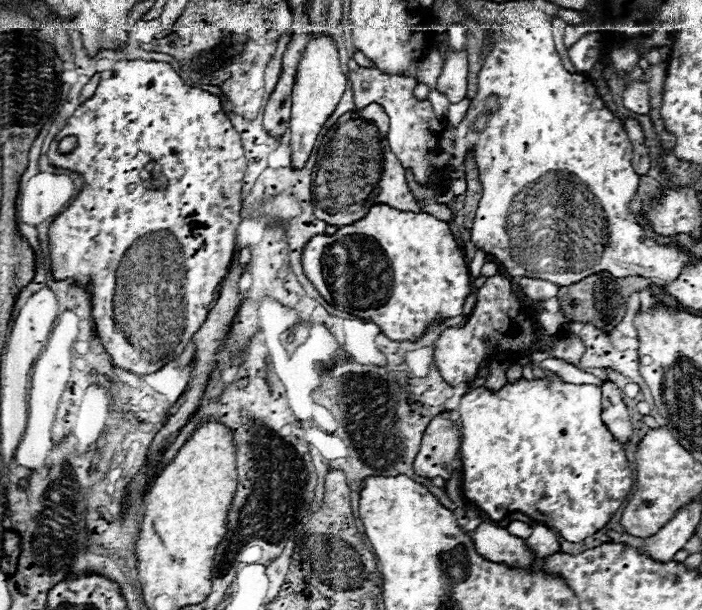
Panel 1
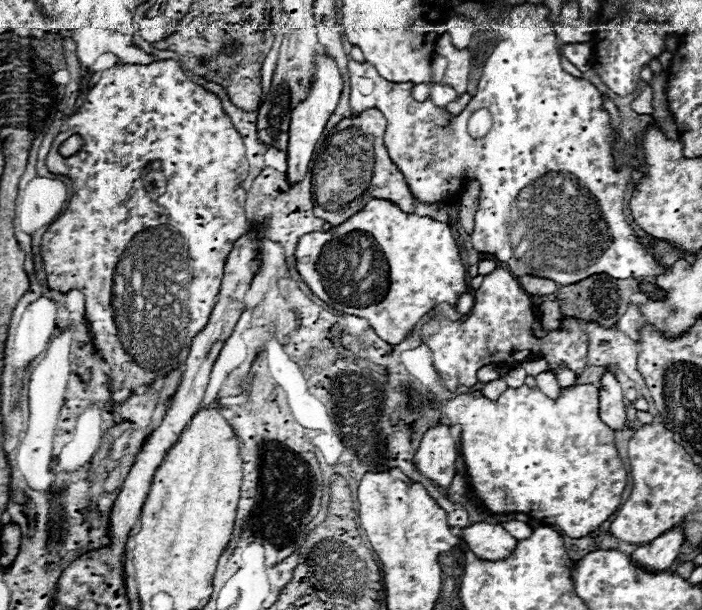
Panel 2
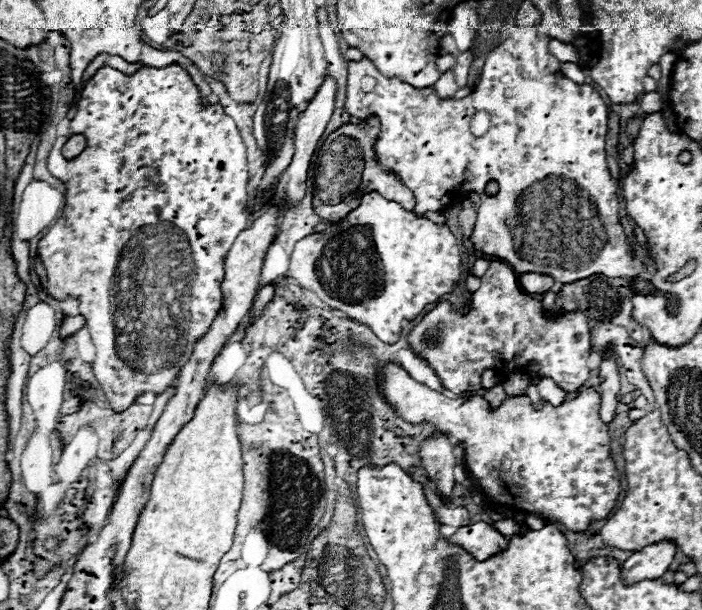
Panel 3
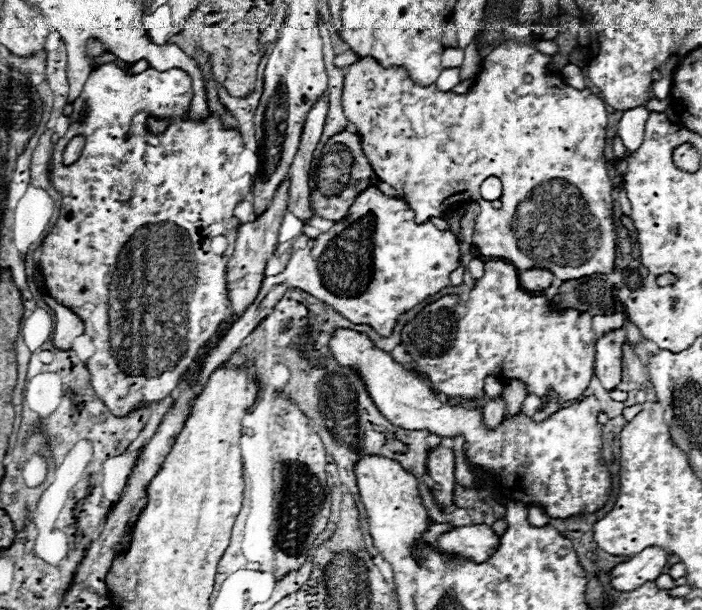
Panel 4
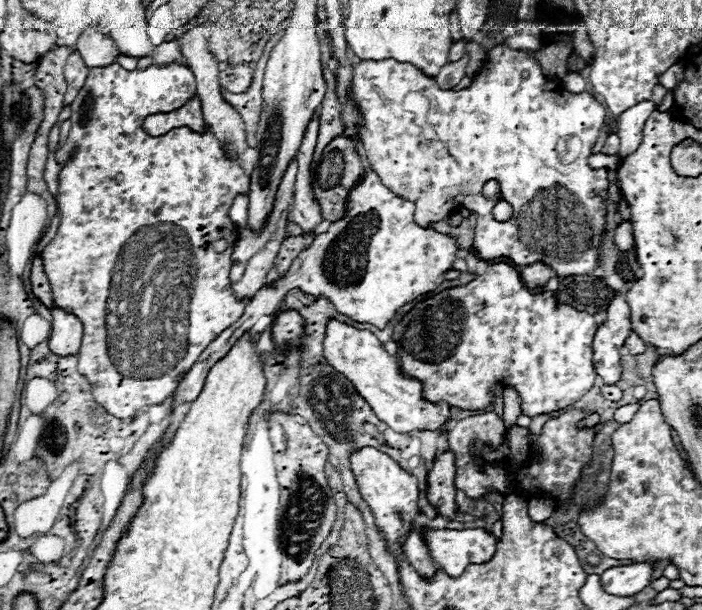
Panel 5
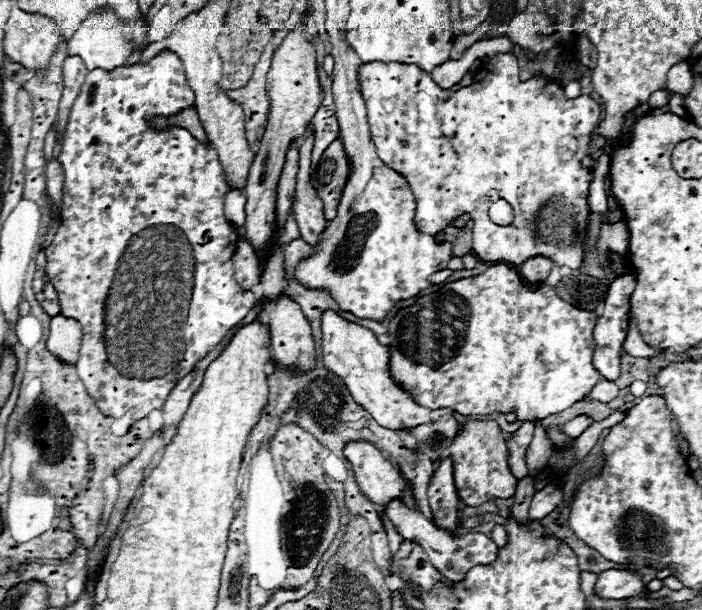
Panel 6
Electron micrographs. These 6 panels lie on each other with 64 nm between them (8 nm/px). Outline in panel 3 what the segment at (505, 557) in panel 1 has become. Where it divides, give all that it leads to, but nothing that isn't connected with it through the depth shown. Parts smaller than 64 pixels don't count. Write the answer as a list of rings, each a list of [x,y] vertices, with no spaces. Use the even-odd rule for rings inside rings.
[[[474,522],[458,528],[452,536],[448,536],[448,542],[462,546],[478,562],[492,558],[508,546],[508,538],[486,522]]]

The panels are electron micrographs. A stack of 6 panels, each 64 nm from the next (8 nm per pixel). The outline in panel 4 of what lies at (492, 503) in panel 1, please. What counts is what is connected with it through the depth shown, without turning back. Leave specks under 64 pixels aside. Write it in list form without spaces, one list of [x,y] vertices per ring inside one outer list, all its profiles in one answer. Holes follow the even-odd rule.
[[[336,328],[328,348],[338,366],[358,372],[374,406],[394,426],[404,430],[428,430],[440,436],[464,434],[470,464],[484,468],[492,476],[500,476],[500,490],[506,498],[538,504],[550,518],[596,512],[608,500],[610,472],[600,458],[602,424],[596,422],[600,404],[594,396],[560,408],[540,424],[534,424],[522,414],[512,418],[504,416],[498,430],[486,432],[480,408],[442,404],[424,380],[394,362],[394,358],[378,348],[370,336],[348,328]]]

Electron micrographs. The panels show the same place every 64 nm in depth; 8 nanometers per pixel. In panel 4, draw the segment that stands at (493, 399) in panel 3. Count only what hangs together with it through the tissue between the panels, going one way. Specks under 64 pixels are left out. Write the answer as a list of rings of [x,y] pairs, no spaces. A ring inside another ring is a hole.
[[[486,400],[486,406],[484,406],[484,414],[482,414],[482,420],[484,424],[494,430],[498,428],[498,424],[504,420],[504,410],[506,410],[506,402],[504,400]]]

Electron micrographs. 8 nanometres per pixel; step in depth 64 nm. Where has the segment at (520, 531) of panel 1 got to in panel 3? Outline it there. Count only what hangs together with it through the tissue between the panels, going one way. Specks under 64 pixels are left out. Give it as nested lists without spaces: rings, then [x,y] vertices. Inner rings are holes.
[[[498,520],[498,522],[494,522],[494,528],[500,532],[500,534],[504,534],[504,536],[510,536],[510,534],[516,534],[520,528],[518,528],[518,524],[516,522],[512,522],[512,520]]]

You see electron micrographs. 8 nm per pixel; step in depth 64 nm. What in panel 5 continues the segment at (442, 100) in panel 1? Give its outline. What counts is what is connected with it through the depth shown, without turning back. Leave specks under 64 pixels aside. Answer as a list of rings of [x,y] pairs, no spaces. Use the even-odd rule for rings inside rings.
[[[464,54],[462,60],[458,60],[458,62],[450,62],[450,64],[444,64],[444,68],[440,68],[440,72],[438,72],[438,76],[436,76],[434,80],[436,80],[444,90],[454,88],[454,86],[464,78],[468,60],[470,60],[470,56]]]

